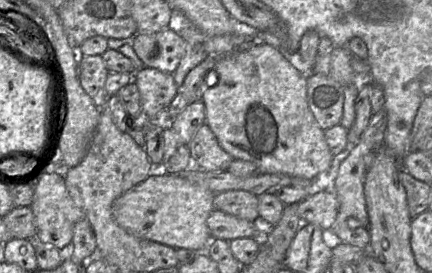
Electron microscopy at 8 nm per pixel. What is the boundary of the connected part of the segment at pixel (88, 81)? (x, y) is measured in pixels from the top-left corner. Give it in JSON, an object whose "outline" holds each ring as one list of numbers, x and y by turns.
{"outline":[[82,56,79,64,80,83,98,108,104,108,108,99,105,82,110,72,101,56]]}

